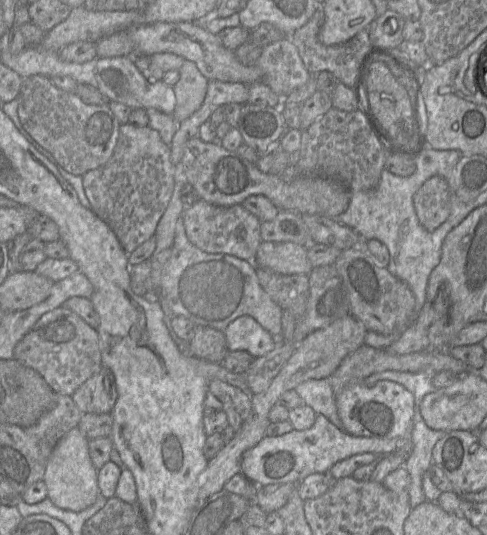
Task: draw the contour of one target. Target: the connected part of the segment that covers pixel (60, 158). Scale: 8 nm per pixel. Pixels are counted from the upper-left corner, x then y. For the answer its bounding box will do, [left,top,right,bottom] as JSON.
[18,75,121,176]

